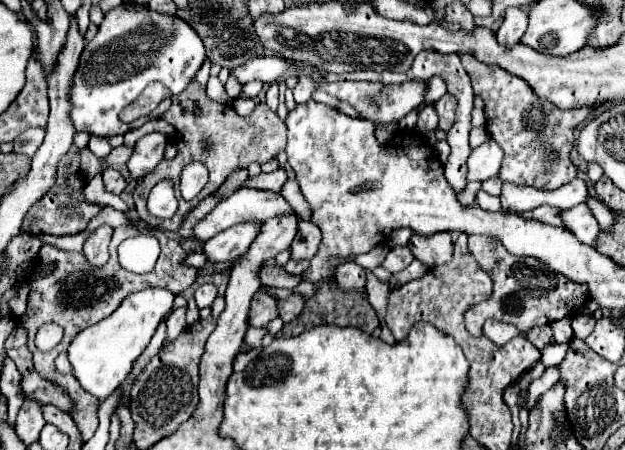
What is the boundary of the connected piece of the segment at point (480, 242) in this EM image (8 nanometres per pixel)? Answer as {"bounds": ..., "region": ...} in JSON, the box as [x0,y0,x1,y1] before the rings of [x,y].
{"bounds":[465,235,589,337],"region":[[[469,235],[467,243],[469,243],[471,255],[493,279],[493,295],[483,303],[473,305],[465,313],[465,325],[473,337],[483,335],[483,323],[487,319],[511,323],[519,331],[527,331],[537,325],[551,325],[563,317],[579,315],[581,309],[589,301],[589,291],[585,289],[585,285],[577,285],[577,283],[569,281],[567,277],[561,277],[559,273],[549,271],[535,257],[511,255],[505,251],[505,247],[501,243],[489,241],[487,237]]]}

